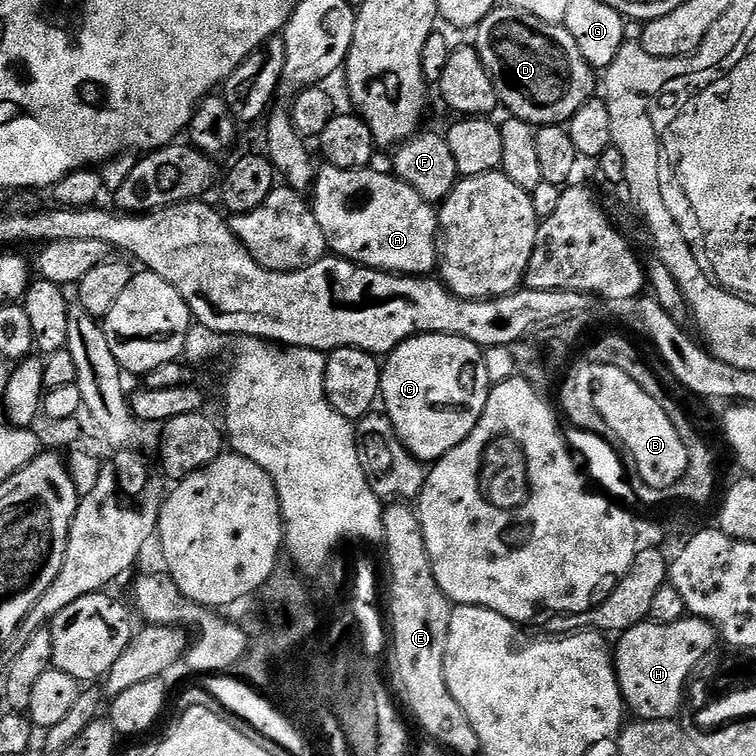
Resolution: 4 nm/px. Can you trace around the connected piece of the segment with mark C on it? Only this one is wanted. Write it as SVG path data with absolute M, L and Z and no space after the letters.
M411 336L388 353L380 374L382 408L398 438L421 462L435 462L461 444L482 418L492 387L480 347L461 336Z

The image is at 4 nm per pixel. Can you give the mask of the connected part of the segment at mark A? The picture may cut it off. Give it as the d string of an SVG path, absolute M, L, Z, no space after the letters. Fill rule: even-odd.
M324 166L317 171L315 181L310 189L310 207L314 218L318 218L318 226L322 226L322 234L326 234L326 242L329 249L335 255L342 257L344 260L353 260L355 264L361 264L364 268L377 268L380 272L399 272L402 276L428 276L435 273L438 268L438 212L433 205L418 194L406 182L402 182L395 174L389 174L387 171L375 172L375 167L369 166L359 168L358 170L342 170L331 166Z

